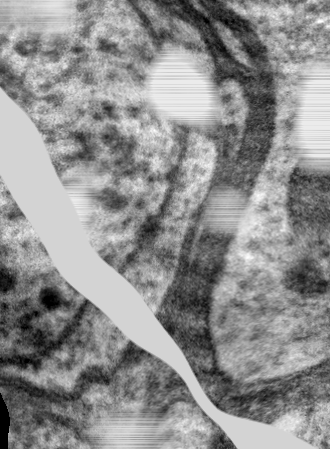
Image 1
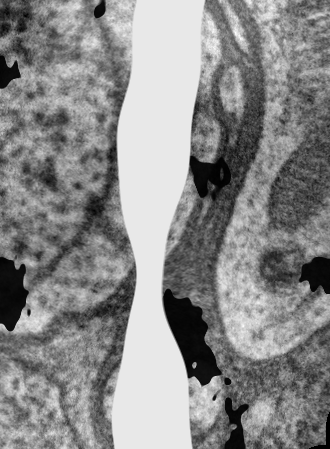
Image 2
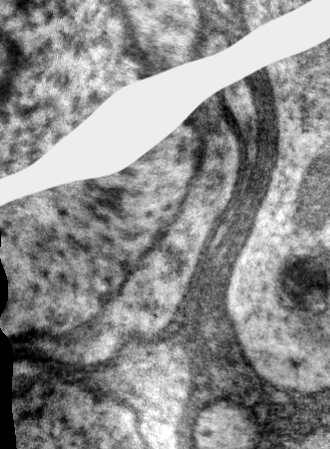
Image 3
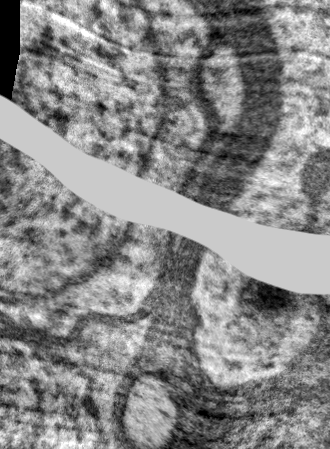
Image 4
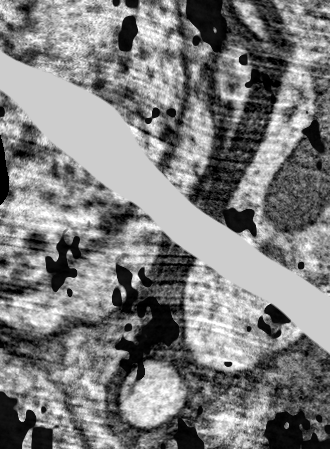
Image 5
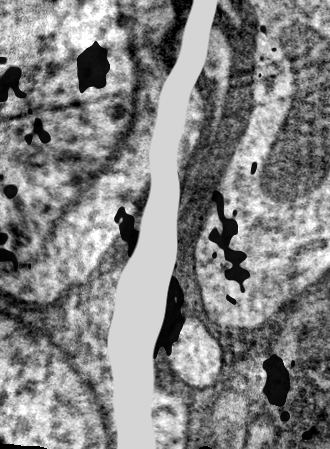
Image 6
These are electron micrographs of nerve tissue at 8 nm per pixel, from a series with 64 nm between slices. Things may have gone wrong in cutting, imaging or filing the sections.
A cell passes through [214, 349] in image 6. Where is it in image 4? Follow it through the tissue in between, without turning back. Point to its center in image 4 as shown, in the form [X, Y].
[145, 415]

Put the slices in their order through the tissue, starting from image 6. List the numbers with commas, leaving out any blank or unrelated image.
6, 5, 1, 2, 3, 4

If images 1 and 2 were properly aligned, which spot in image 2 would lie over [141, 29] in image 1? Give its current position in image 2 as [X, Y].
[82, 9]

